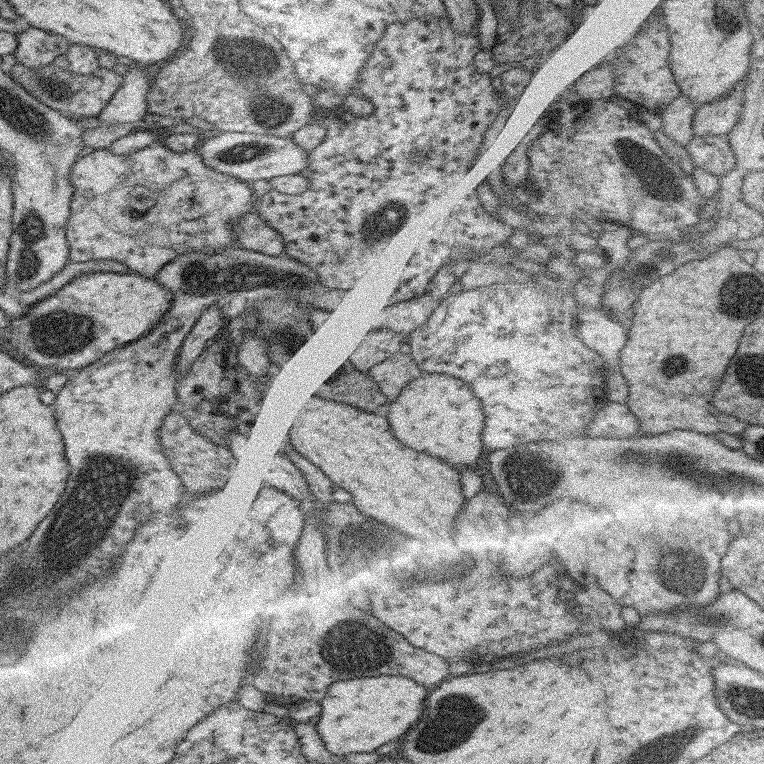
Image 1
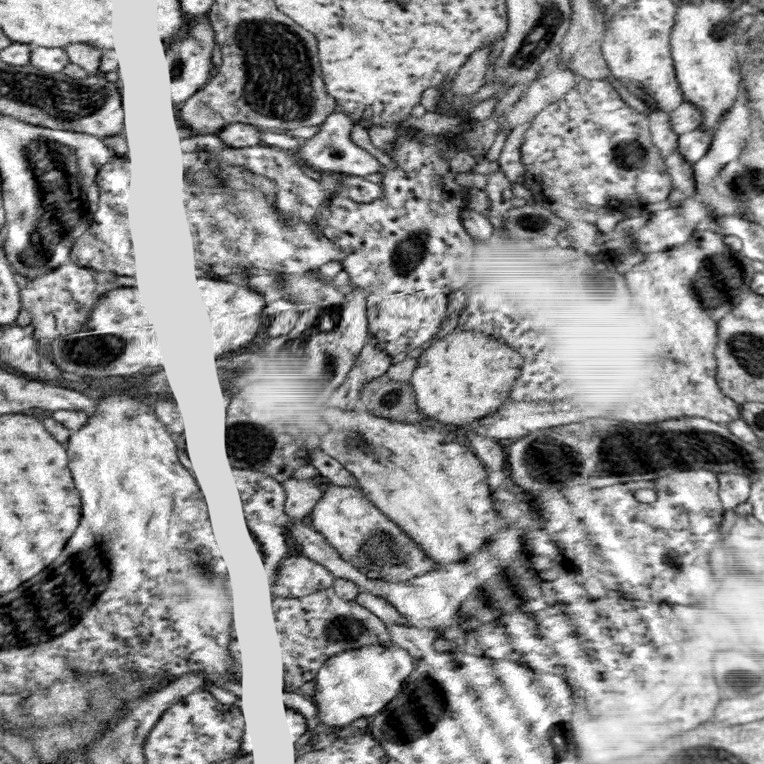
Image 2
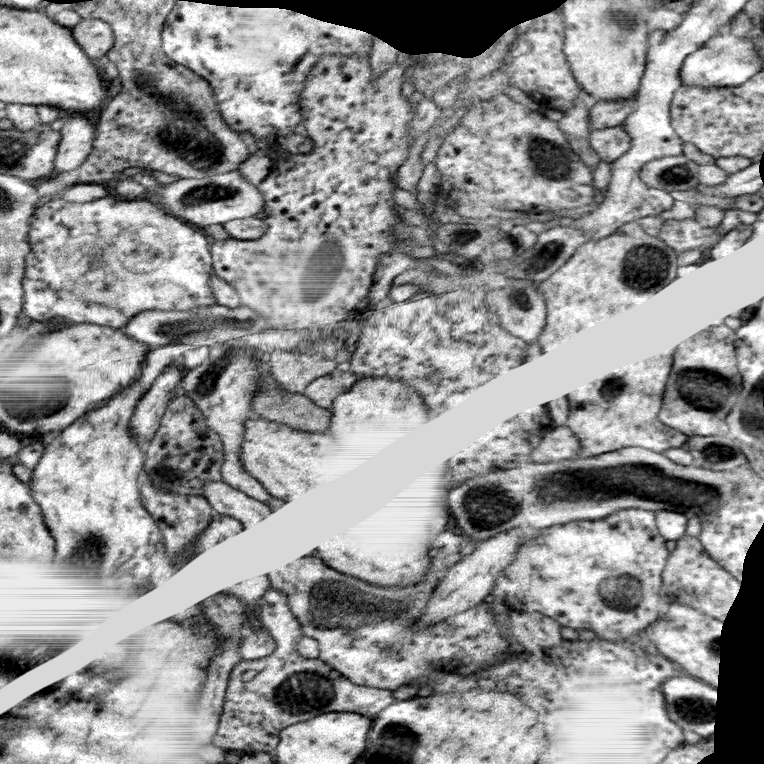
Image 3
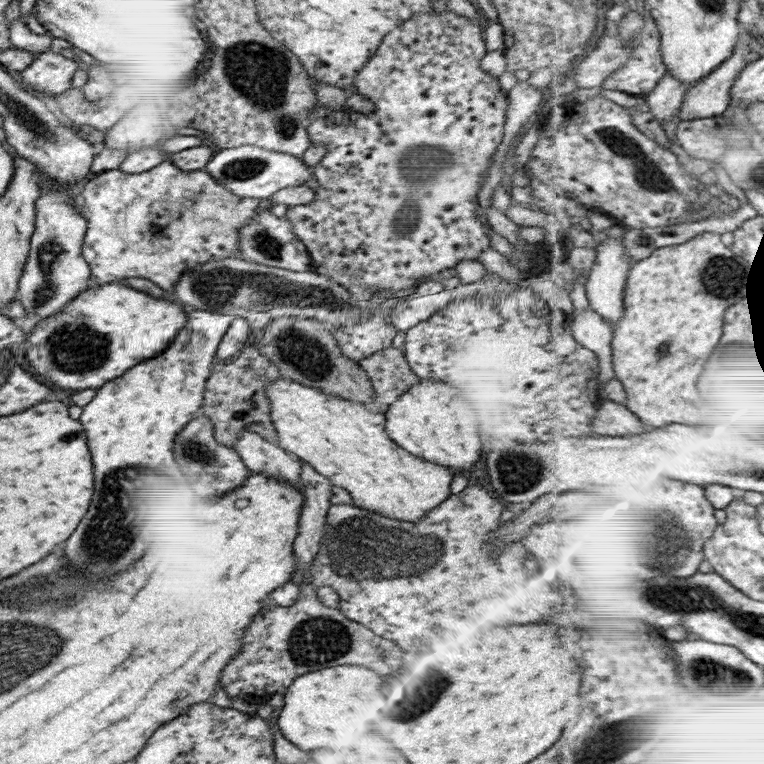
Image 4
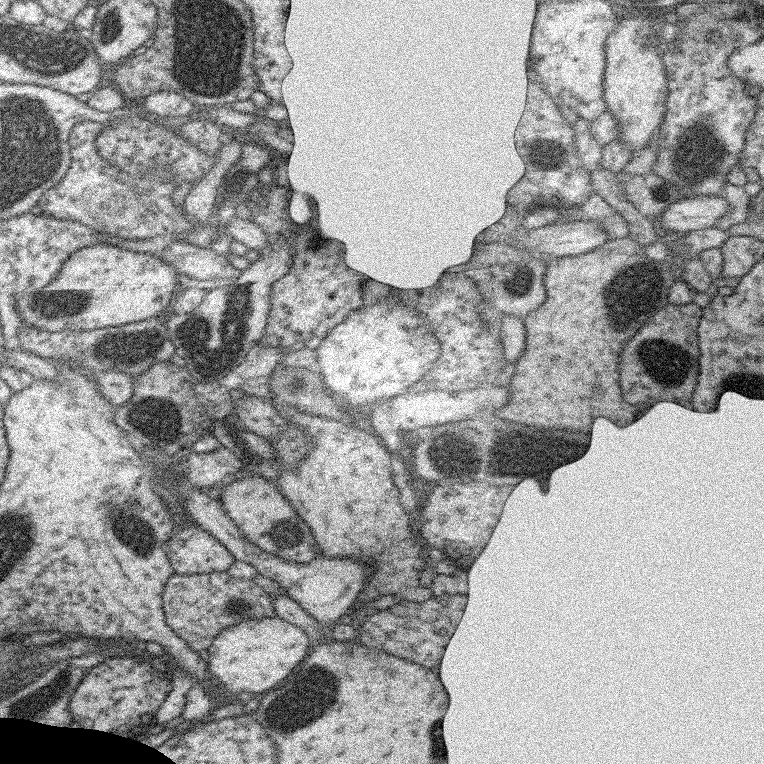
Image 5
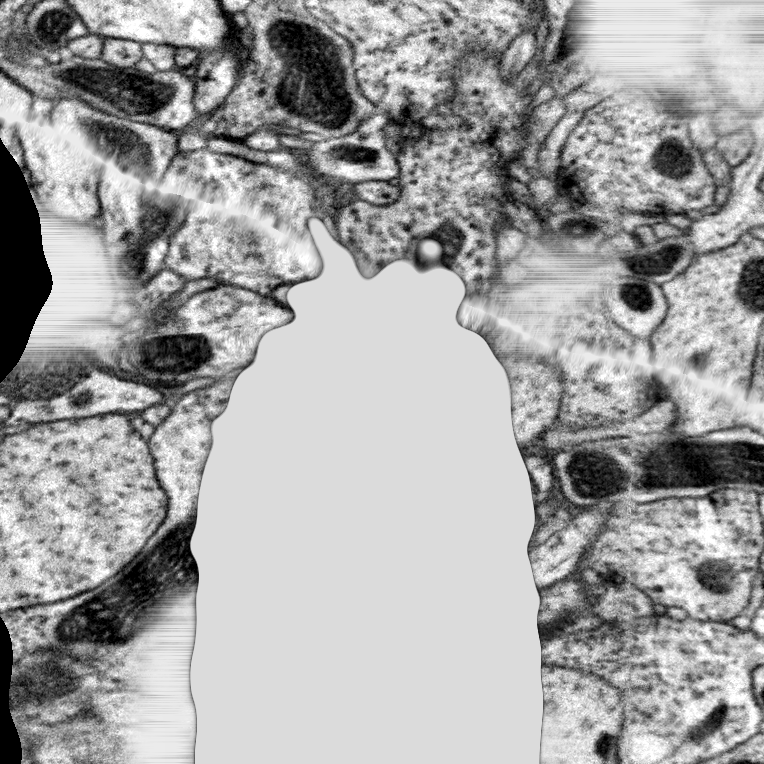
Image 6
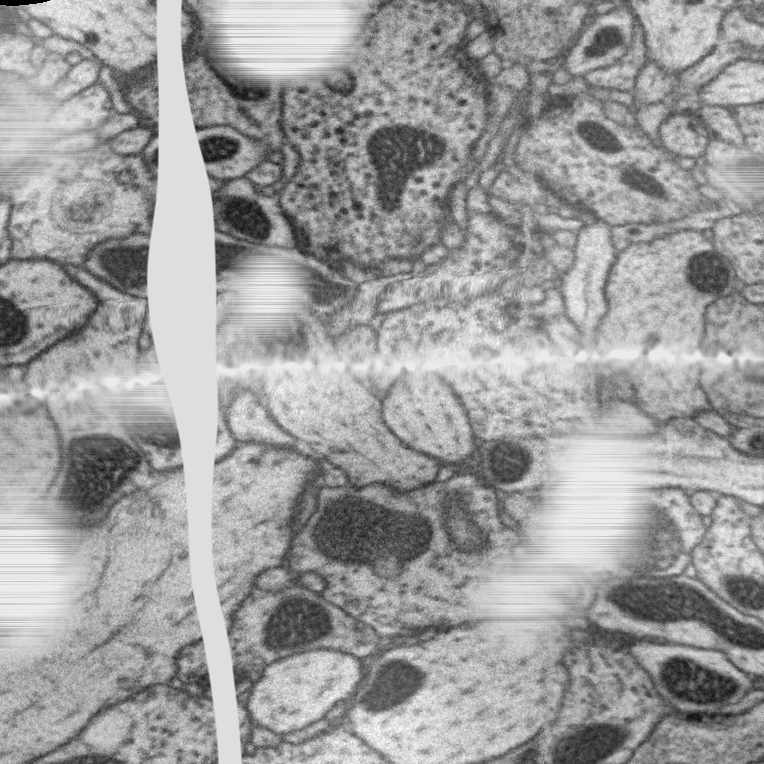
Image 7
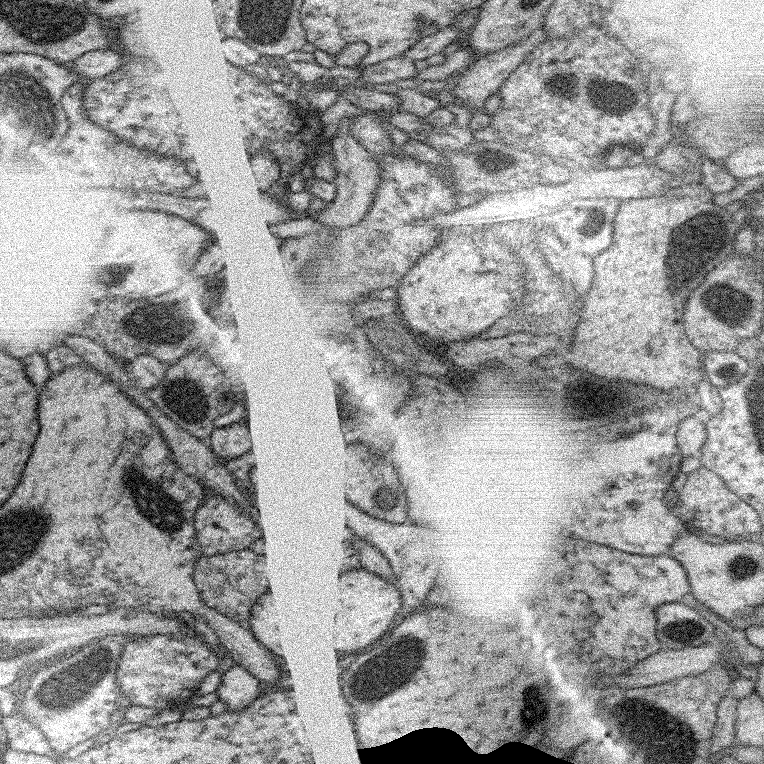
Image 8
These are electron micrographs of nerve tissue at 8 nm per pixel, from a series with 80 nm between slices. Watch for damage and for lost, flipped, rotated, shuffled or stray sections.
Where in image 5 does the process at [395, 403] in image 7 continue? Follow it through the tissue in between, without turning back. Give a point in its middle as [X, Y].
[376, 352]

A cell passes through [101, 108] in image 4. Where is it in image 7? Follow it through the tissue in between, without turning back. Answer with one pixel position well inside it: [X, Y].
[79, 77]

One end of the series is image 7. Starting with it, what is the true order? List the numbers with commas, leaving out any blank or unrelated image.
7, 4, 1, 3, 6, 2, 5, 8

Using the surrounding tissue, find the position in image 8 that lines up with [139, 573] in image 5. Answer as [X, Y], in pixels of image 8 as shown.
[168, 549]

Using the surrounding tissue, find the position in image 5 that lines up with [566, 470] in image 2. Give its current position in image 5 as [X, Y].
[465, 465]

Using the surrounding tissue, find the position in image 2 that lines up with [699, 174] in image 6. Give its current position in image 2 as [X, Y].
[665, 168]

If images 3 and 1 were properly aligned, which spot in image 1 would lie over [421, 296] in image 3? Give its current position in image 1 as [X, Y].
[487, 287]

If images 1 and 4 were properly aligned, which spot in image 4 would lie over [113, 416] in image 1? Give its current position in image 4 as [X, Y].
[137, 435]

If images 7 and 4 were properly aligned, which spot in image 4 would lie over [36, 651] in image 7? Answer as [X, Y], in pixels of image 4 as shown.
[84, 678]

